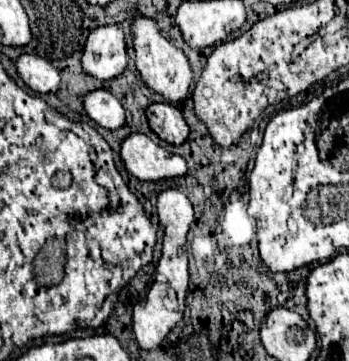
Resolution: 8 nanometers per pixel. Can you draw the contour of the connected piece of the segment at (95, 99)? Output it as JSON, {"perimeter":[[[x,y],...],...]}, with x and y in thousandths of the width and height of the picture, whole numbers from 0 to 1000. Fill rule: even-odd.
{"perimeter":[[[258,252],[241,263],[235,291],[252,324],[298,357],[338,357],[355,346],[355,296],[315,252]]]}

